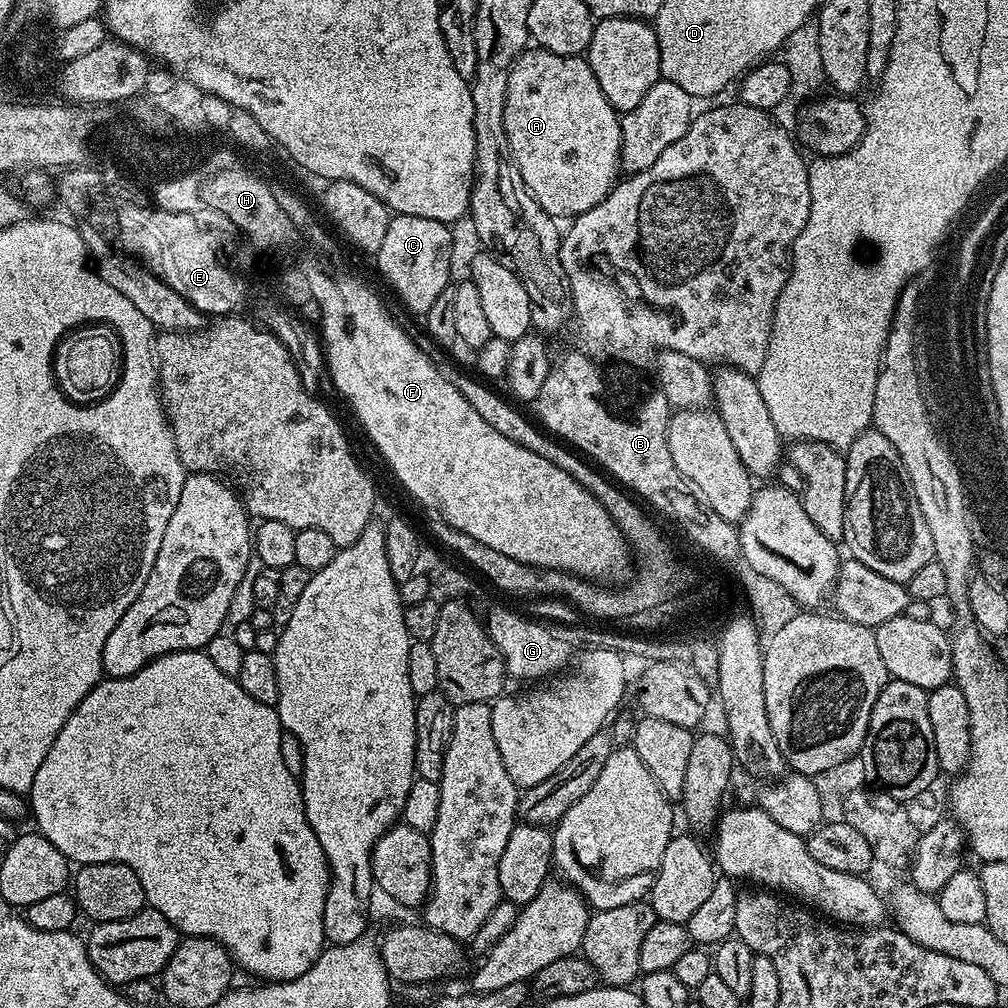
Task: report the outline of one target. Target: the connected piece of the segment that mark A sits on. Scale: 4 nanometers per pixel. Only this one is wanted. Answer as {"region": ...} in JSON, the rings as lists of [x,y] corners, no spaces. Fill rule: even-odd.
{"region":[[[539,46],[529,47],[512,63],[506,86],[504,117],[506,118],[506,138],[510,142],[514,162],[522,174],[522,182],[526,182],[529,194],[536,199],[538,206],[542,206],[542,210],[546,210],[546,214],[550,214],[553,218],[561,218],[560,216],[575,218],[581,216],[586,210],[598,206],[598,202],[607,198],[618,180],[620,143],[622,142],[621,113],[617,112],[614,106],[610,106],[610,102],[606,102],[606,94],[602,94],[602,86],[598,86],[598,78],[594,78],[594,70],[590,70],[584,56],[559,56],[553,52],[547,52],[545,48]]]}

